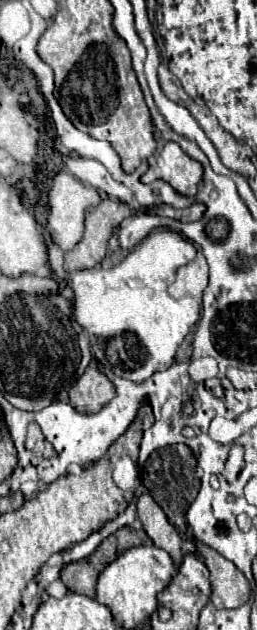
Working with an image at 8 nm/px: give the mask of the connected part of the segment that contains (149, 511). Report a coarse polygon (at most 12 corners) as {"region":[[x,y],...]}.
{"region":[[148,493],[138,519],[156,547],[182,563],[183,539]]}

